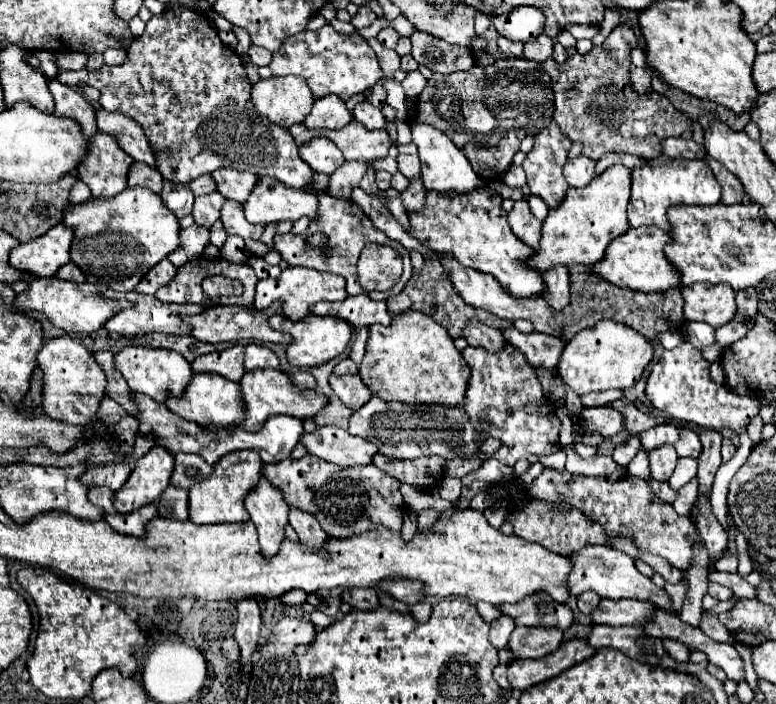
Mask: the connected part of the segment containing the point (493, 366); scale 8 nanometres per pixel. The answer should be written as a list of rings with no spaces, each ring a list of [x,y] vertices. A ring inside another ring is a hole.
[[[505,345],[497,353],[489,353],[485,349],[477,347],[467,347],[461,351],[465,363],[471,369],[471,379],[467,383],[465,399],[457,407],[447,407],[447,405],[405,405],[401,401],[381,401],[379,397],[371,397],[369,403],[365,403],[359,411],[353,413],[349,421],[349,433],[373,441],[377,445],[379,453],[385,457],[395,457],[395,459],[417,459],[417,457],[427,457],[427,455],[441,455],[445,459],[497,459],[503,465],[513,467],[519,459],[529,459],[531,455],[551,455],[553,445],[559,441],[559,427],[561,421],[555,415],[555,407],[545,399],[541,385],[537,381],[537,375],[533,367],[525,361],[525,357],[513,347]],[[489,437],[495,437],[501,441],[501,447],[493,455],[485,455],[481,451],[481,443]]]

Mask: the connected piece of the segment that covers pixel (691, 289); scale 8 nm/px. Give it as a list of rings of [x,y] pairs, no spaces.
[[[689,285],[683,289],[685,319],[721,327],[735,317],[735,293],[729,285]]]

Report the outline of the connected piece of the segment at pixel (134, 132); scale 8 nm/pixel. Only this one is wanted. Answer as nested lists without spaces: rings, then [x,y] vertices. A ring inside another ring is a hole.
[[[99,109],[97,111],[97,127],[99,127],[99,131],[117,137],[121,149],[129,157],[157,167],[155,153],[137,121],[121,115],[121,113],[111,113],[107,109]]]

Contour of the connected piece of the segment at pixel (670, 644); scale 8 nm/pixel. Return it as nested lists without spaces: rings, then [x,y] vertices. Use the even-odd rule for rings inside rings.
[[[663,639],[663,645],[665,645],[665,651],[677,659],[677,661],[689,661],[689,655],[691,655],[691,647],[685,647],[681,645],[679,641],[669,641],[669,639]]]

